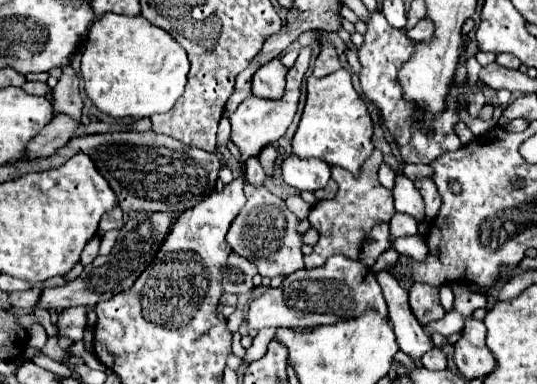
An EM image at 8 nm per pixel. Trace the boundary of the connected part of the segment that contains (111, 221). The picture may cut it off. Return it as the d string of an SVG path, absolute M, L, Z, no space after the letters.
M117 207L117 209L113 209L111 213L107 213L107 215L103 215L101 217L101 223L99 223L99 229L97 229L97 235L105 235L107 231L113 231L113 229L121 229L123 227L123 219L121 219L121 209Z

